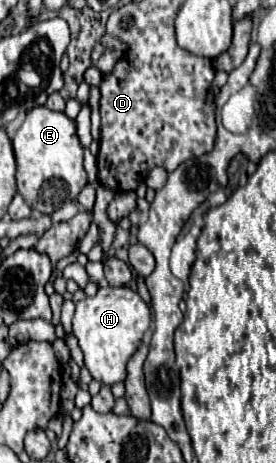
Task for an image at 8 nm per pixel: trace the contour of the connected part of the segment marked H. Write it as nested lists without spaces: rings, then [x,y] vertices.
[[[99,287],[93,297],[77,301],[73,317],[73,335],[85,355],[85,367],[91,377],[103,385],[115,385],[125,379],[125,365],[141,345],[143,333],[151,323],[149,305],[129,287]]]

